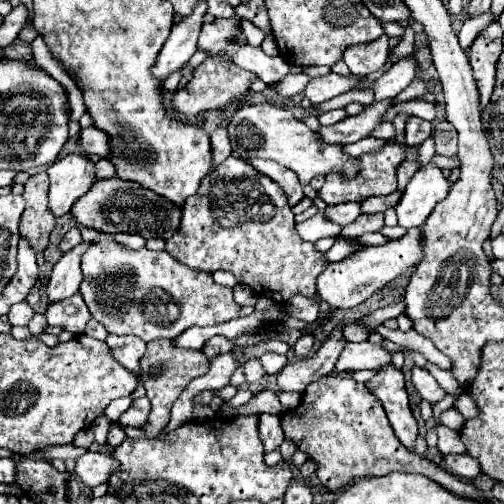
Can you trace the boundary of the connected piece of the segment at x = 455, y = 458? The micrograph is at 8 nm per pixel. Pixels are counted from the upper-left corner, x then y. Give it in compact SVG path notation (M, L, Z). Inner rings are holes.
M447 454L447 456L443 456L443 466L451 474L461 476L465 480L475 478L481 472L479 462L473 456L469 456L469 454Z

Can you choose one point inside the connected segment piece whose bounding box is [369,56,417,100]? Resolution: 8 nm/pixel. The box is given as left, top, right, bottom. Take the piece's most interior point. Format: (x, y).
(402, 73)

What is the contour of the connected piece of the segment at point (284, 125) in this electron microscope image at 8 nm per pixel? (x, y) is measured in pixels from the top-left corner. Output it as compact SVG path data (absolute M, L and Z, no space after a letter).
M273 104L241 106L229 120L227 130L229 130L233 156L273 160L297 172L301 184L309 184L315 176L327 176L333 172L341 176L357 176L361 172L359 160L345 154L341 144L327 144L325 140L321 140L321 136L317 136L317 132L309 130L305 122L293 118L289 110L283 110Z

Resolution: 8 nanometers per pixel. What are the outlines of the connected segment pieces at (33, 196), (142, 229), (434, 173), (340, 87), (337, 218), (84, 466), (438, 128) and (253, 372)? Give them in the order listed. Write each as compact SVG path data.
M39 172L29 176L23 190L27 208L19 220L19 232L31 242L35 252L41 252L47 246L47 238L55 226L55 216L47 206L47 188L47 174Z
M117 176L107 180L95 180L87 196L81 196L77 204L73 204L71 216L77 220L77 224L93 228L103 234L129 232L139 234L143 238L169 240L175 228L179 228L179 208L175 208L175 204L163 200L161 196L155 196L155 192L143 188L141 184L125 182Z
M433 162L417 170L411 182L407 184L399 204L395 206L399 226L403 228L423 226L435 204L447 196L449 188L451 188L449 180L443 176L441 168L437 168Z
M329 72L327 76L319 76L319 78L311 78L303 90L303 94L311 100L311 104L321 104L321 102L327 102L351 88L357 86L361 78L357 76L349 76L349 78L343 78L339 74L333 74Z
M347 202L347 204L337 204L337 206L325 208L325 220L335 222L339 226L347 226L357 216L359 216L359 202Z
M87 450L81 458L77 458L75 474L79 476L79 480L85 486L93 488L97 484L107 484L117 466L119 466L119 462L115 462L111 454Z
M447 120L435 122L431 136L435 140L437 154L449 156L449 158L457 156L457 132L455 128L451 128L451 124L447 124Z
M249 360L243 366L243 372L245 372L245 380L247 382L259 382L265 376L265 370L263 370L263 366L261 366L259 360Z

